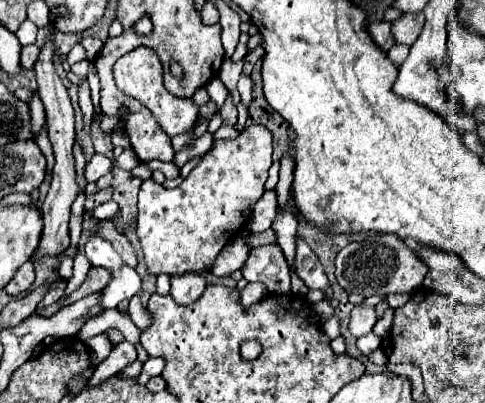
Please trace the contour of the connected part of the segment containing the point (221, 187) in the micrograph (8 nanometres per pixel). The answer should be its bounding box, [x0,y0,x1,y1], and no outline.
[138,126,272,274]

